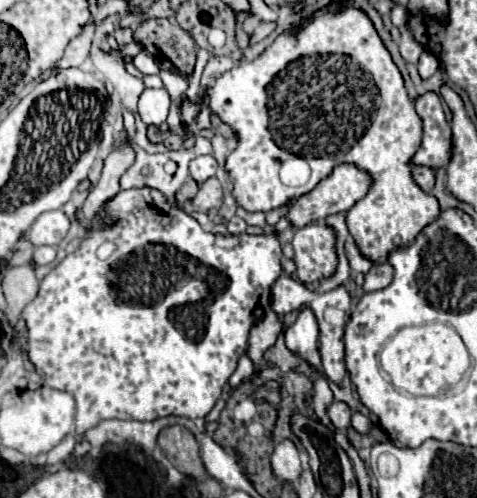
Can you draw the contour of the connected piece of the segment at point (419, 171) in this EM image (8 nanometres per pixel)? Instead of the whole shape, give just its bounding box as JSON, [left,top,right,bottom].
[412,166,436,192]

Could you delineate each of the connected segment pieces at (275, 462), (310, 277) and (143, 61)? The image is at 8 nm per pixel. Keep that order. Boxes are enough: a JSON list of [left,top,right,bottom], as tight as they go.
[[272,440,300,482],[292,222,336,284],[132,52,160,74]]

